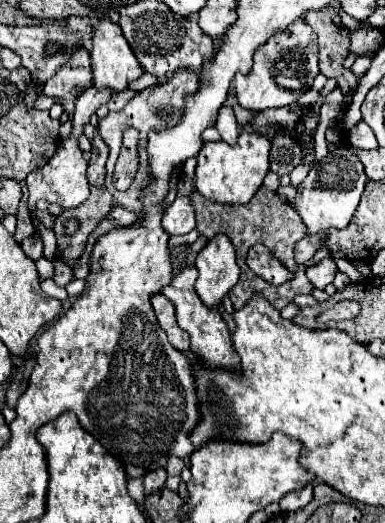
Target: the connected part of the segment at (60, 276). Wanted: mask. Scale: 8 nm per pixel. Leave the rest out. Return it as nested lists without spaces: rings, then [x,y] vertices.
[[[55,259],[53,263],[55,263],[55,277],[53,277],[53,281],[55,281],[59,287],[65,287],[65,285],[73,279],[73,271],[71,271],[69,265],[65,265],[65,263],[59,261],[59,259]]]

